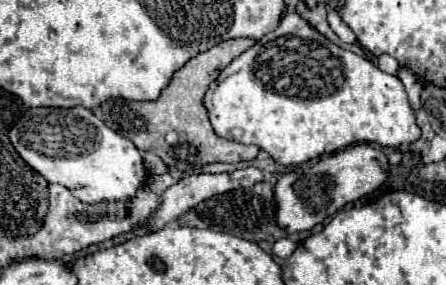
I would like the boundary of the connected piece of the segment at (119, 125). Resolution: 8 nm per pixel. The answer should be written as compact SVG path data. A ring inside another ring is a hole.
M240 37L222 41L212 49L198 53L174 73L172 81L168 83L168 87L162 89L156 101L126 101L126 99L104 101L100 105L102 121L110 129L128 137L140 151L156 153L158 157L164 159L166 165L170 165L170 169L180 169L184 175L198 173L200 167L206 163L252 161L260 149L256 145L242 145L218 137L202 105L202 93L206 93L206 85L216 81L218 73L250 45L254 45L254 39Z

